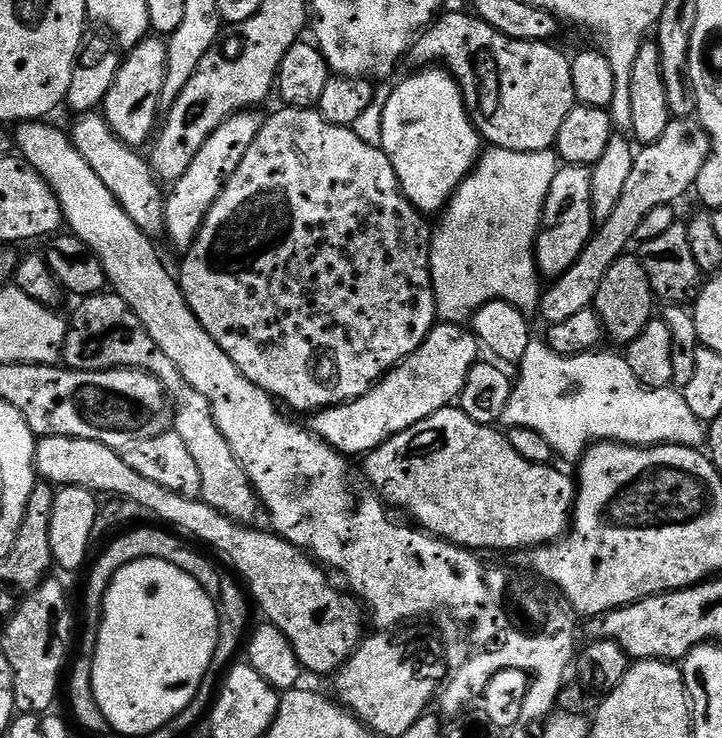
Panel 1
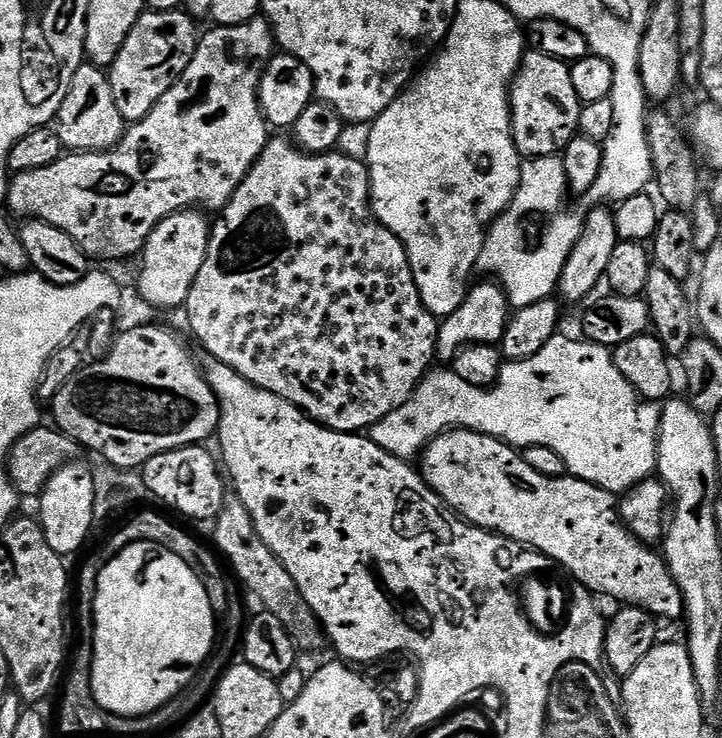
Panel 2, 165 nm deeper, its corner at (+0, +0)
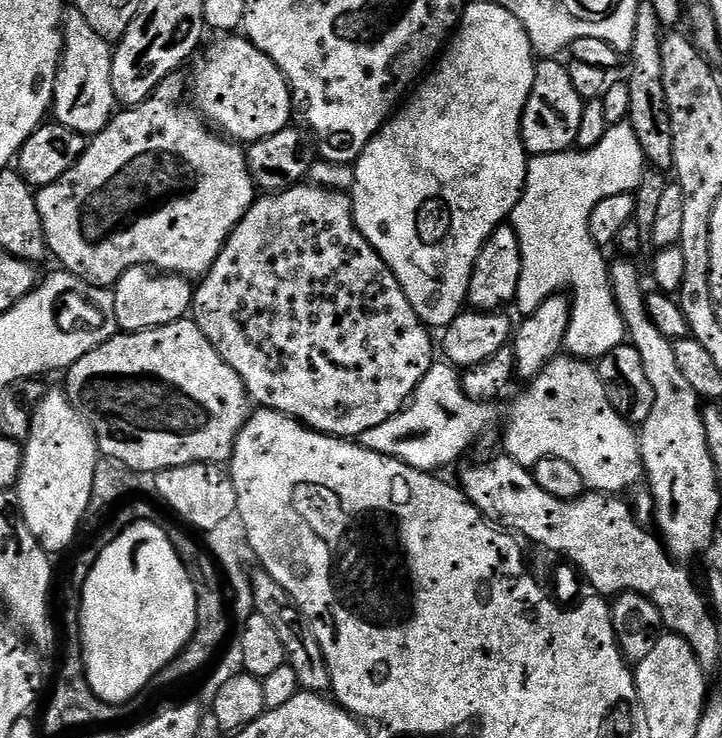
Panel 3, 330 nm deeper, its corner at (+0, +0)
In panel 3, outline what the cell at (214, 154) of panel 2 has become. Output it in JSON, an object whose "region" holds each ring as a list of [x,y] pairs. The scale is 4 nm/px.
{"region":[[[161,91],[159,94],[153,94],[143,104],[135,106],[125,107],[123,110],[117,111],[113,115],[112,120],[107,124],[103,130],[101,130],[96,136],[91,137],[88,148],[82,154],[82,158],[78,158],[78,162],[74,166],[70,166],[70,170],[66,170],[66,174],[62,174],[62,178],[58,178],[58,182],[50,182],[50,186],[39,189],[36,192],[36,205],[38,206],[38,214],[42,218],[42,226],[44,227],[44,233],[46,234],[46,242],[48,243],[48,251],[54,257],[61,269],[65,272],[72,273],[80,280],[85,280],[88,284],[99,284],[101,286],[114,286],[118,282],[118,278],[122,278],[122,274],[126,274],[126,270],[131,268],[142,268],[145,266],[155,266],[161,273],[175,274],[177,276],[183,276],[185,278],[203,278],[208,275],[210,269],[214,266],[214,262],[218,258],[218,254],[222,250],[224,243],[230,238],[230,234],[238,226],[238,222],[242,222],[242,218],[250,210],[250,206],[256,203],[258,199],[258,189],[256,184],[252,181],[252,174],[248,169],[248,154],[247,151],[239,143],[233,142],[225,138],[219,131],[213,130],[208,121],[200,115],[199,111],[195,107],[180,104],[176,105],[176,100],[170,93]]]}

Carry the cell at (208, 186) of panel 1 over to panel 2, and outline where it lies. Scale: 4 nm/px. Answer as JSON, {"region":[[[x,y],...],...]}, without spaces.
{"region":[[[200,210],[175,212],[165,220],[160,220],[158,226],[154,226],[154,230],[148,235],[148,240],[142,249],[144,261],[140,264],[140,277],[136,280],[136,288],[150,307],[183,309],[187,305],[188,295],[194,286],[194,278],[198,278],[198,270],[202,270],[202,262],[206,262],[208,239],[212,237],[210,220],[204,216],[207,215]]]}

